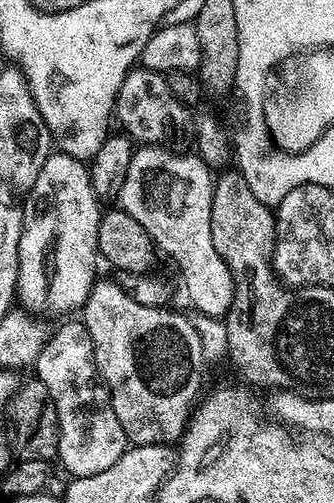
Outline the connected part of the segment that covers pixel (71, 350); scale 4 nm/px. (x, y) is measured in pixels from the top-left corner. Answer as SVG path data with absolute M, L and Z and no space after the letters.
M84 322L65 323L54 335L52 332L46 338L35 364L36 371L36 378L46 386L47 393L51 393L51 399L55 401L55 409L58 410L61 429L57 450L59 463L70 471L73 479L91 477L95 473L103 473L103 469L111 469L111 465L115 465L115 461L123 457L127 449L127 440L123 433L123 425L119 423L119 417L113 408L113 402L109 399L108 390L95 378L93 346Z

